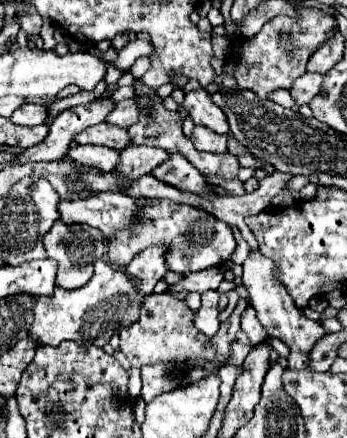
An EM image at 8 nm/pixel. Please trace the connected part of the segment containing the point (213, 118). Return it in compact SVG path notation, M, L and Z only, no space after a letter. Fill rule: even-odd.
M205 89L187 91L183 107L189 111L189 115L195 121L195 125L209 127L219 135L229 133L229 125L227 125L225 113L211 101L211 97L209 97L209 93Z

